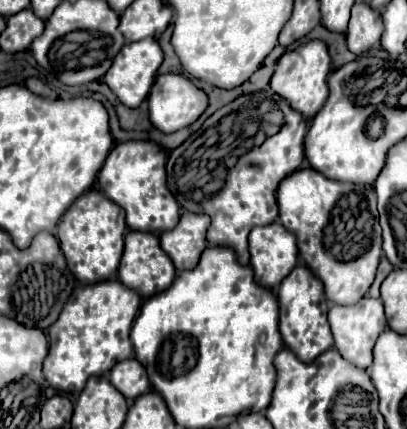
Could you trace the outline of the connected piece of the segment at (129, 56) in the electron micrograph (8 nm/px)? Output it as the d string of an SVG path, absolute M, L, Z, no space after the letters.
M145 38L145 40L139 40L139 42L125 44L121 48L121 52L115 56L113 66L107 70L105 82L123 106L137 108L147 98L147 94L149 94L149 90L155 82L157 68L161 66L161 62L163 62L163 50L161 50L161 46L157 44L155 38Z

